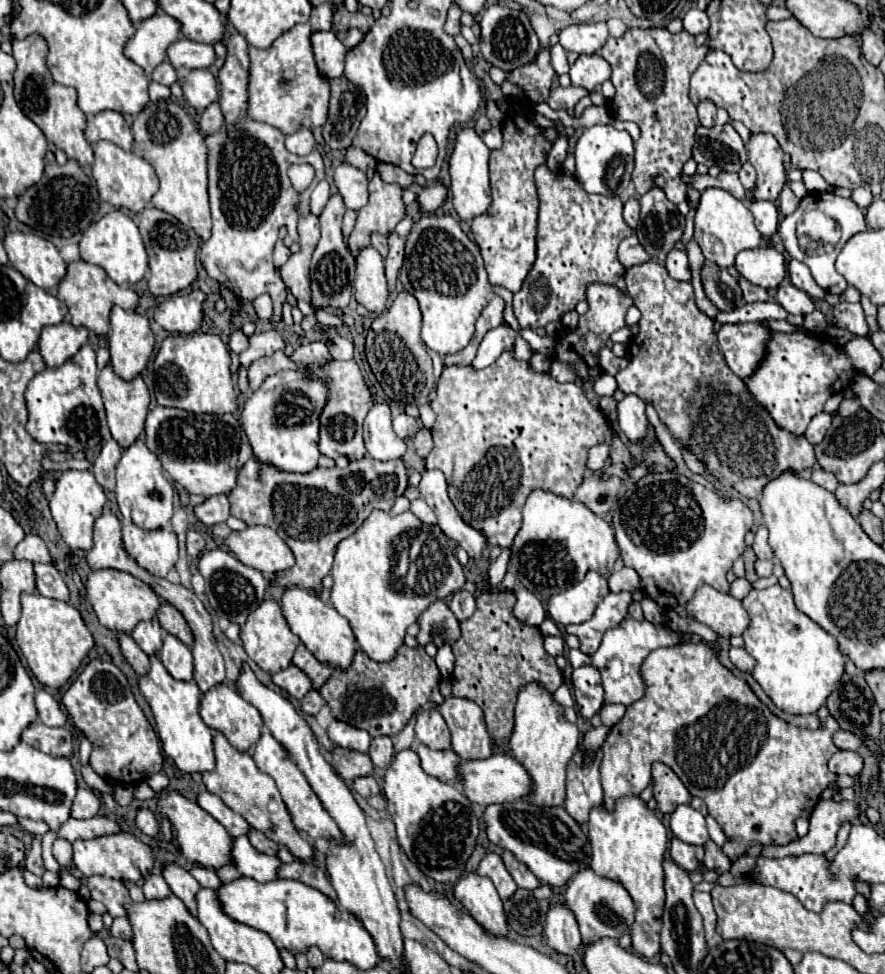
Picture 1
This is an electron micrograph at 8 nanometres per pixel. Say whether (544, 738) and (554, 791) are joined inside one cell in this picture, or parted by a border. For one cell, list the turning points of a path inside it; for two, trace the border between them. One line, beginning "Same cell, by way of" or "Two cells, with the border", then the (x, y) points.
Same cell, by way of (549, 760)

